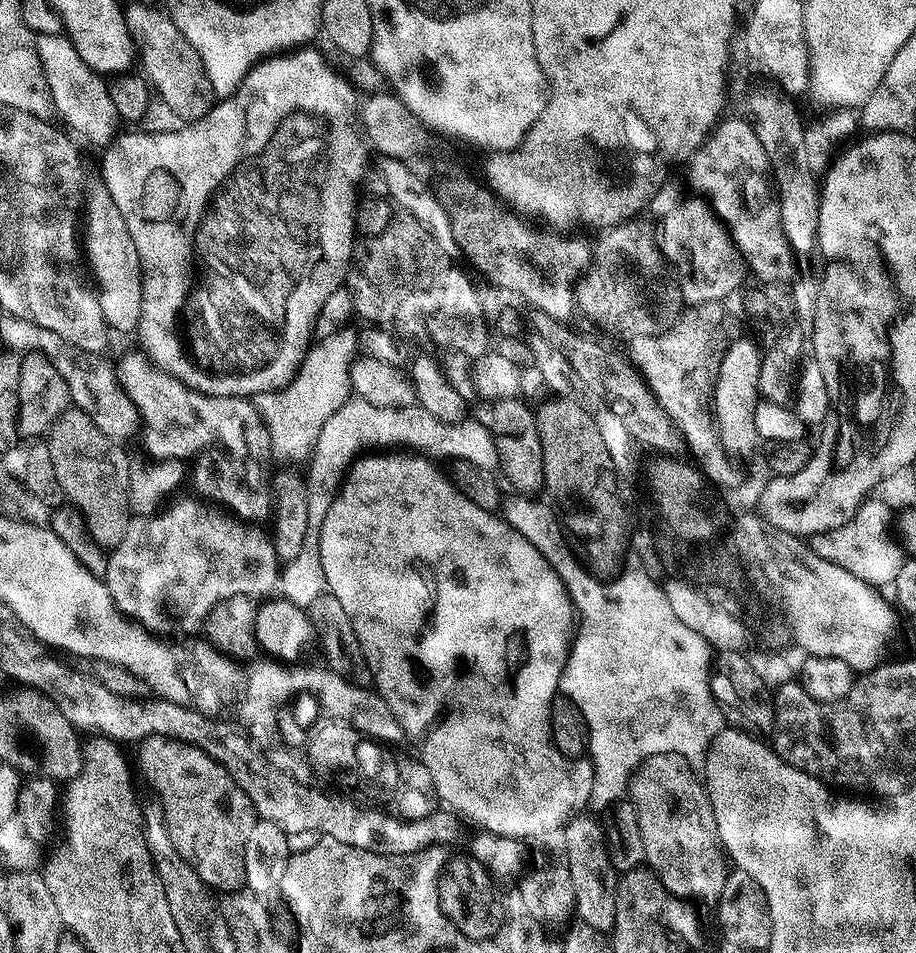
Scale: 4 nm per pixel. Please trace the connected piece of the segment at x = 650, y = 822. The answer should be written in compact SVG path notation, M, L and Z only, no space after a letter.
M658 754L644 761L628 781L627 795L638 814L638 826L642 830L642 846L647 867L657 880L662 882L666 891L681 902L688 900L720 899L722 886L730 871L724 847L720 844L718 822L714 822L714 810L710 806L708 790L701 777L692 773L693 765L683 756L676 754Z

